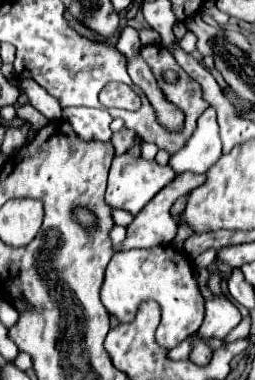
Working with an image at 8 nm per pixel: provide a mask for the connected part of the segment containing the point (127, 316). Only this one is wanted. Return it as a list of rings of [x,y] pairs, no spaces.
[[[170,245],[136,249],[136,269],[130,269],[132,263],[134,257],[130,251],[114,253],[102,285],[102,303],[106,311],[120,323],[128,323],[144,301],[156,301],[162,315],[162,321],[158,325],[158,345],[164,349],[174,349],[184,337],[200,327],[204,317],[204,299],[200,297],[196,287],[194,267],[192,263],[188,263],[186,255]]]

